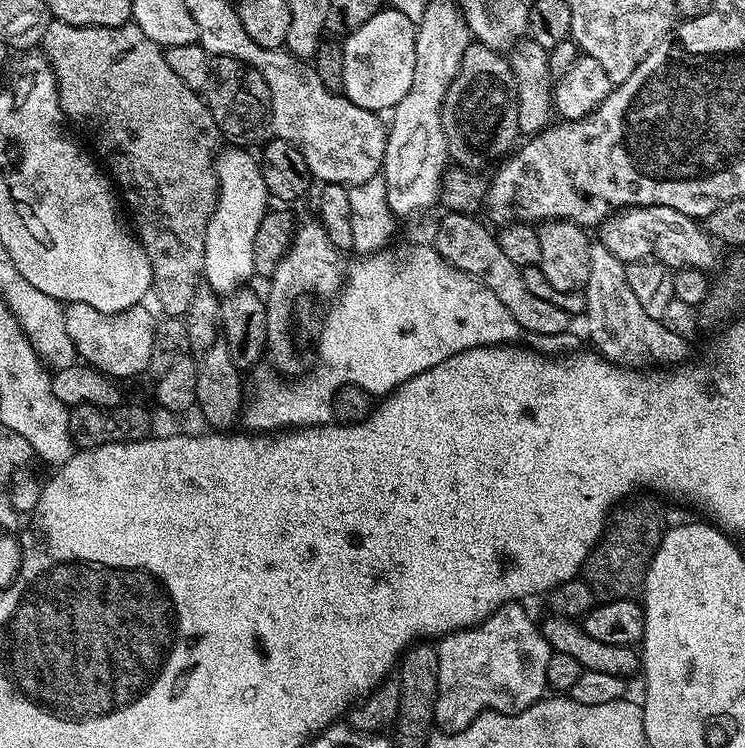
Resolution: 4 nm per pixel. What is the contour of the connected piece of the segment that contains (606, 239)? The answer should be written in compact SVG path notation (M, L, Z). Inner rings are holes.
M633 204L615 209L598 226L599 243L606 246L619 260L644 262L655 258L672 270L708 270L716 260L713 237L693 217L661 204Z

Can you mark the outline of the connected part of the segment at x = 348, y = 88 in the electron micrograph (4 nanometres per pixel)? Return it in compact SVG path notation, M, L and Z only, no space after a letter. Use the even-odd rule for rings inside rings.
M391 6L381 7L380 11L371 16L362 26L351 29L342 40L344 46L343 95L347 96L350 102L377 114L383 113L383 108L391 110L398 102L402 102L402 98L406 98L406 90L410 90L410 82L414 82L417 31L417 25L410 17Z

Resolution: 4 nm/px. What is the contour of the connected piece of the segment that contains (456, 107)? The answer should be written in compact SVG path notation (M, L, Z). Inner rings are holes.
M469 43L466 54L462 54L458 74L454 82L450 82L450 90L446 90L446 98L442 106L442 126L448 139L448 155L455 163L456 160L460 163L457 165L461 169L480 170L483 164L496 159L499 161L505 154L513 151L517 143L516 136L521 135L521 130L518 126L518 86L507 55L495 52L486 44Z

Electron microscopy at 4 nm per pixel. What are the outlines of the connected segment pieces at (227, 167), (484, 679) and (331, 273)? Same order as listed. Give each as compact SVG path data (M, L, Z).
M247 147L228 148L216 158L216 177L220 193L216 196L214 214L206 226L204 275L207 287L217 294L227 294L245 285L254 276L254 234L258 222L269 211L270 197L266 190L259 159L247 152Z
M505 602L500 607L495 608L490 613L487 613L483 617L484 621L481 624L473 623L467 628L457 628L454 632L449 632L439 641L436 653L438 654L438 674L436 675L436 705L432 711L435 723L439 725L441 729L449 732L461 732L470 721L480 715L481 712L487 712L489 710L495 710L503 712L505 714L511 714L513 712L521 712L526 710L532 704L536 704L538 701L545 699L546 689L548 688L548 679L546 678L546 666L550 666L550 658L553 654L553 647L549 644L547 638L544 636L541 625L535 624L532 621L532 616L523 608L523 603L520 602Z
M319 222L313 224L301 223L296 231L292 233L292 244L288 247L288 252L278 262L278 266L272 271L268 292L266 291L266 330L268 331L268 343L266 345L267 355L272 355L272 360L277 369L292 368L296 364L296 348L292 345L292 312L288 308L296 308L300 304L303 296L328 296L332 298L339 293L344 286L346 275L346 260L343 260L341 249L334 246L330 234Z

